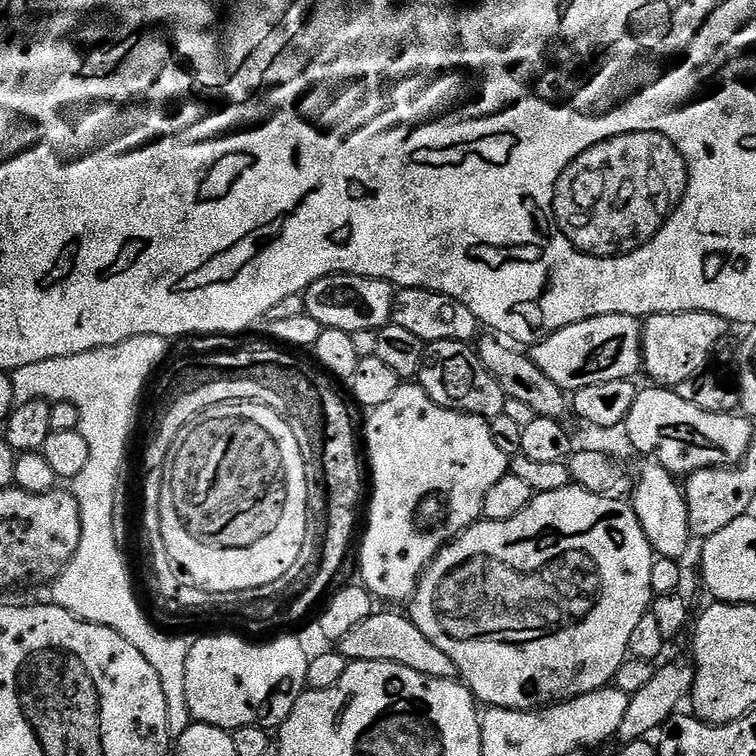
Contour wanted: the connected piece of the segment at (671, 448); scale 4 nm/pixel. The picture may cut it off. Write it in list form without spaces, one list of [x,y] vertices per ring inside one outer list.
[[[648,386],[645,390],[637,391],[636,397],[634,398],[634,406],[630,406],[630,414],[626,417],[623,422],[623,431],[628,431],[628,440],[641,452],[644,456],[653,456],[655,463],[666,469],[667,472],[673,474],[687,474],[690,472],[697,472],[700,468],[726,468],[729,466],[739,465],[740,461],[743,460],[744,455],[748,452],[750,442],[754,438],[754,432],[752,432],[753,421],[749,417],[743,414],[733,414],[731,412],[707,412],[706,410],[698,410],[698,406],[690,406],[690,402],[686,402],[686,398],[682,398],[675,390],[668,386]]]

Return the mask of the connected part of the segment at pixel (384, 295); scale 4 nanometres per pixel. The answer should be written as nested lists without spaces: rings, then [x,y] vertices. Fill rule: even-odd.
[[[327,276],[318,278],[318,282],[310,285],[302,295],[305,313],[314,318],[321,329],[333,328],[350,333],[370,330],[377,333],[392,323],[396,293],[393,284],[385,280],[370,280],[366,276]]]

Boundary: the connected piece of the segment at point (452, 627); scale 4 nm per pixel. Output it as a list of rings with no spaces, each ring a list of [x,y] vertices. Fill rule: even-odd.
[[[569,486],[562,490],[550,490],[549,492],[538,492],[533,495],[532,500],[526,506],[526,510],[522,510],[522,514],[514,514],[514,518],[510,518],[506,522],[494,522],[493,520],[485,520],[483,518],[471,524],[464,533],[456,539],[445,544],[437,556],[434,557],[428,569],[420,577],[420,584],[416,588],[416,593],[412,595],[410,601],[410,618],[414,622],[414,626],[418,626],[418,630],[422,630],[422,634],[426,634],[426,638],[430,638],[430,642],[434,642],[434,646],[438,646],[438,650],[444,651],[450,658],[450,662],[454,662],[459,679],[463,681],[469,692],[476,697],[481,705],[491,706],[493,708],[510,708],[513,710],[541,710],[547,709],[549,706],[560,704],[561,701],[570,701],[576,696],[590,694],[599,688],[607,688],[615,681],[618,674],[618,666],[622,666],[622,662],[629,659],[628,647],[630,646],[630,633],[637,628],[641,618],[650,611],[654,599],[654,593],[650,586],[650,566],[654,559],[654,553],[650,542],[646,538],[646,534],[642,530],[642,522],[638,522],[635,510],[632,509],[631,503],[627,499],[616,500],[613,496],[599,496],[598,494],[590,494],[586,489],[579,486]]]

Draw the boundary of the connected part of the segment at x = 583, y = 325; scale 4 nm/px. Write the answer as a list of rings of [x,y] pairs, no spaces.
[[[610,314],[566,326],[551,332],[539,344],[531,345],[530,355],[538,370],[565,393],[576,392],[582,386],[595,386],[598,382],[614,382],[614,378],[631,380],[642,368],[644,333],[635,316]]]

